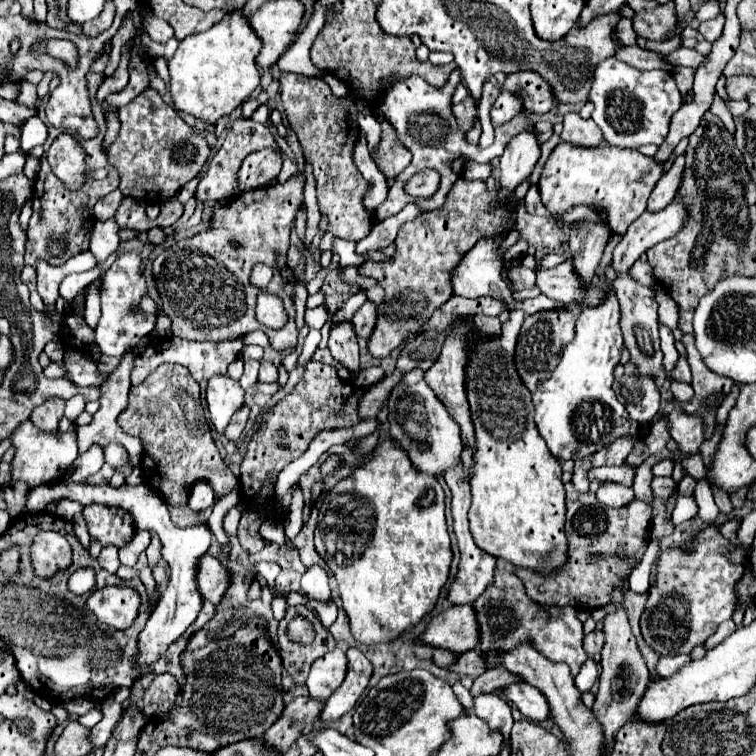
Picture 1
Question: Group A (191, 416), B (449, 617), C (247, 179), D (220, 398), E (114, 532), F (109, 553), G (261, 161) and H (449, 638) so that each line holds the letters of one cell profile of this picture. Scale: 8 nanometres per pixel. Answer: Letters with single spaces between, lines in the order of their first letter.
A
B H
C G
D
E
F

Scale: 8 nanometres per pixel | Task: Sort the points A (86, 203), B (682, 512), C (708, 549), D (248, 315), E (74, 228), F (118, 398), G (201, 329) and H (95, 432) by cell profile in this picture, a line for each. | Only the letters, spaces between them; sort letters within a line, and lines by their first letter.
A E
B
C
D G
F H

